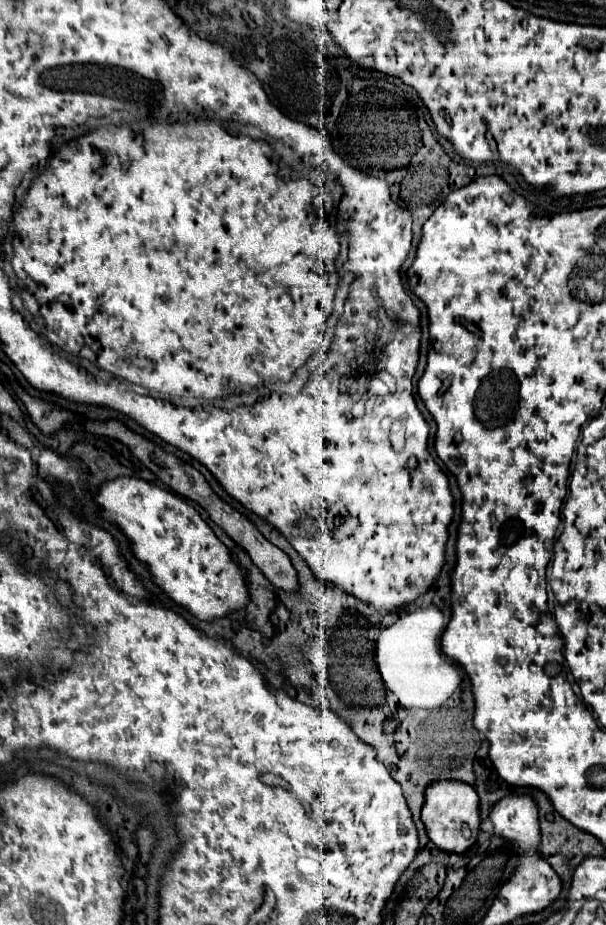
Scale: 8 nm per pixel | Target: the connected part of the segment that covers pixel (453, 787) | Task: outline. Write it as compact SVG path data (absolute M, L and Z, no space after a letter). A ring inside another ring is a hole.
M437 782L431 784L425 792L425 804L423 804L423 812L421 812L421 820L427 828L427 834L431 838L431 842L441 848L443 852L455 852L455 854L463 854L467 852L467 848L471 848L479 836L479 828L481 828L481 816L479 816L479 796L475 792L473 786L465 784L465 782ZM463 824L469 826L471 830L471 838L465 838L461 828Z

